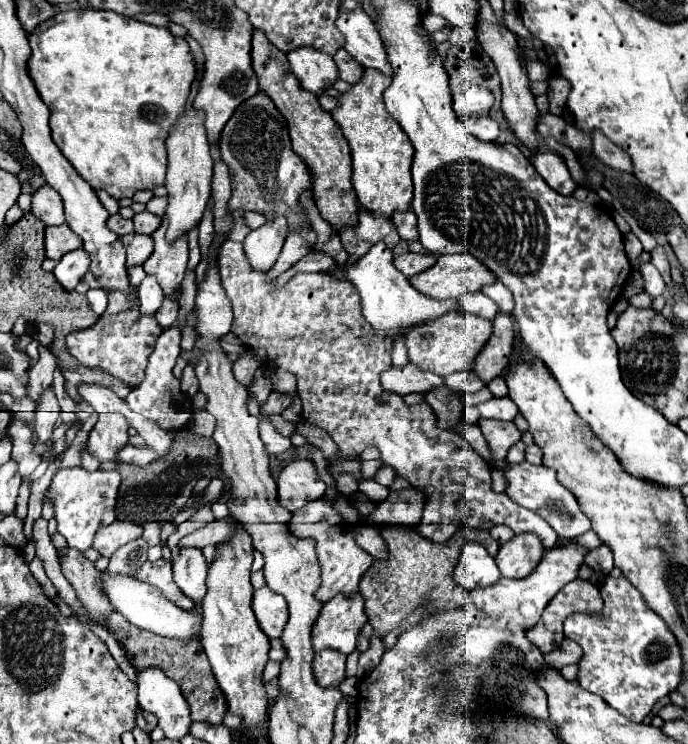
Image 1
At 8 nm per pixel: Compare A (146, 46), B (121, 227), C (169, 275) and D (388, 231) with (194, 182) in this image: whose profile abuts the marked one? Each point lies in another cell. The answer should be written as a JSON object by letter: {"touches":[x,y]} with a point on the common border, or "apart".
{"A":{"touches":[166,145]},"B":"apart","C":{"touches":[166,230]},"D":"apart"}

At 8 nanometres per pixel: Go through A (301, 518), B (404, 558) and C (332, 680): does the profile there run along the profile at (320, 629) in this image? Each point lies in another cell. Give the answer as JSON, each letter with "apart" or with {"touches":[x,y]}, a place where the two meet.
{"A":{"touches":[340,593]},"B":{"touches":[364,605]},"C":{"touches":[333,650]}}

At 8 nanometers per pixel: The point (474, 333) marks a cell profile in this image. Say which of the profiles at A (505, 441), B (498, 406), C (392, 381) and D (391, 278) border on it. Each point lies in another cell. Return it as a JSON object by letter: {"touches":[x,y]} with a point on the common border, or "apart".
{"A":"apart","B":"apart","C":{"touches":[426,370]},"D":{"touches":[431,321]}}

